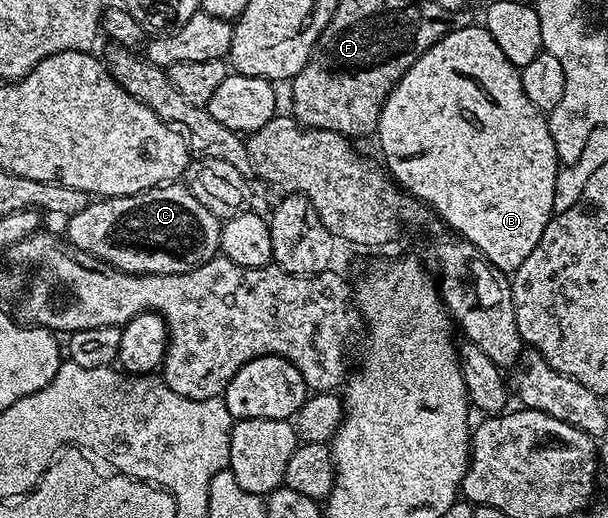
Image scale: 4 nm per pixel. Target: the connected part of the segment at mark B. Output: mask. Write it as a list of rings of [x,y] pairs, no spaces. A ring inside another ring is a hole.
[[[473,25],[466,29],[450,31],[447,35],[440,38],[434,46],[426,49],[414,65],[410,65],[407,73],[396,82],[396,87],[388,95],[384,103],[384,108],[380,114],[380,151],[384,154],[382,158],[383,166],[389,176],[400,184],[403,190],[416,199],[421,199],[428,204],[437,215],[443,219],[447,228],[456,230],[455,234],[459,238],[472,243],[484,254],[488,262],[493,263],[499,271],[511,273],[534,253],[534,245],[538,245],[538,237],[542,237],[542,229],[552,220],[554,214],[554,193],[556,192],[556,173],[558,170],[558,160],[554,141],[550,137],[550,129],[545,112],[539,111],[534,105],[530,105],[530,97],[522,89],[520,72],[510,61],[506,61],[502,49],[498,49],[498,44],[494,42],[494,37],[482,25]]]

